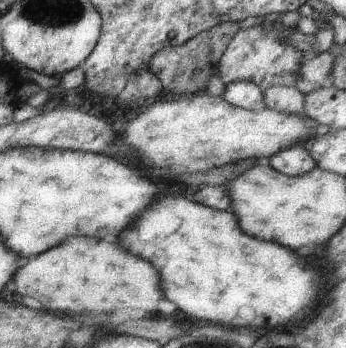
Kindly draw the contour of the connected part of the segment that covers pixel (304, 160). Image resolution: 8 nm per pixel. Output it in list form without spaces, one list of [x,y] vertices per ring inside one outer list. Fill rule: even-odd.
[[[302,146],[281,149],[265,160],[272,169],[287,176],[299,176],[312,171],[317,165]]]

